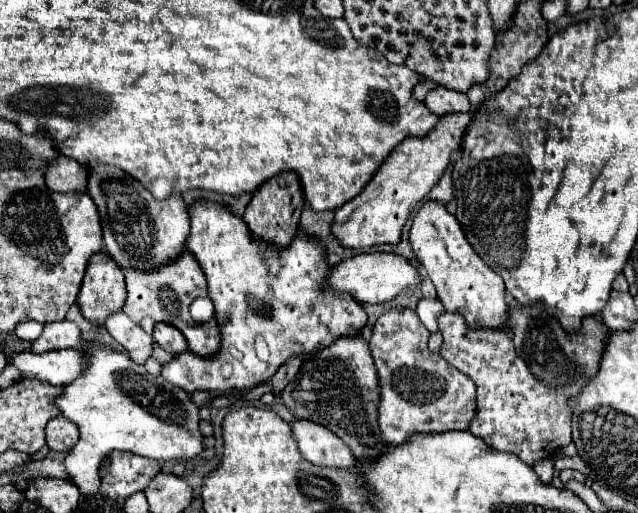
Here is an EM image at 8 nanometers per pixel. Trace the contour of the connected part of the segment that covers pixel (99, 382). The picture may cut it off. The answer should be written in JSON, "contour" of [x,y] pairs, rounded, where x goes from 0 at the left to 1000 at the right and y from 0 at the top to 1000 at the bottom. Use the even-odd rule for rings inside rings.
{"contour":[[[135,667],[132,686],[138,690],[138,721],[125,737],[119,737],[119,745],[100,752],[100,772],[94,772],[88,784],[97,807],[113,819],[125,838],[122,869],[116,869],[100,897],[103,916],[116,928],[125,959],[154,959],[157,943],[147,936],[147,924],[154,920],[160,893],[179,877],[197,877],[226,893],[257,901],[304,897],[320,881],[320,846],[313,842],[313,795],[301,784],[295,764],[270,752],[254,733],[232,729],[226,713],[213,713],[197,690],[179,686],[176,678],[166,678],[154,667]]]}

